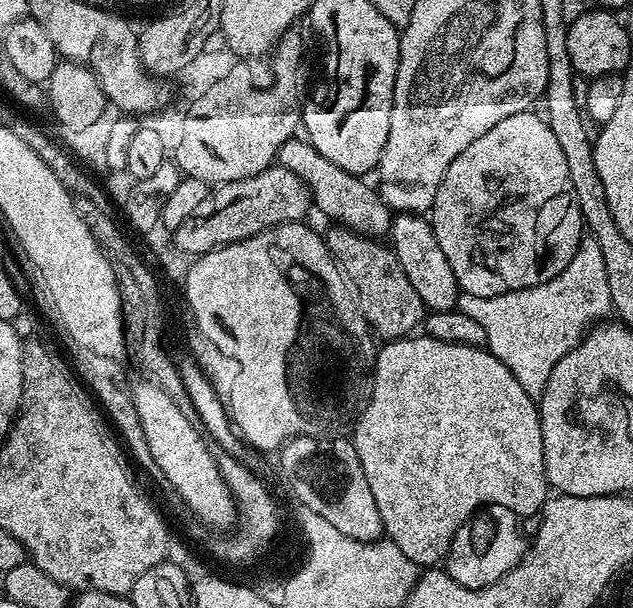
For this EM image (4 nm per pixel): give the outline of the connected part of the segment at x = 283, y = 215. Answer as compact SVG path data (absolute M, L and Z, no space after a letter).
M272 166L253 178L241 178L237 182L212 187L207 193L205 202L189 218L185 218L185 222L181 222L179 228L174 229L173 243L180 253L198 258L215 248L224 248L226 244L241 242L253 234L261 234L278 224L302 221L306 217L303 215L309 210L312 211L312 208L311 191L307 188L305 181L297 178L297 174L289 170Z

